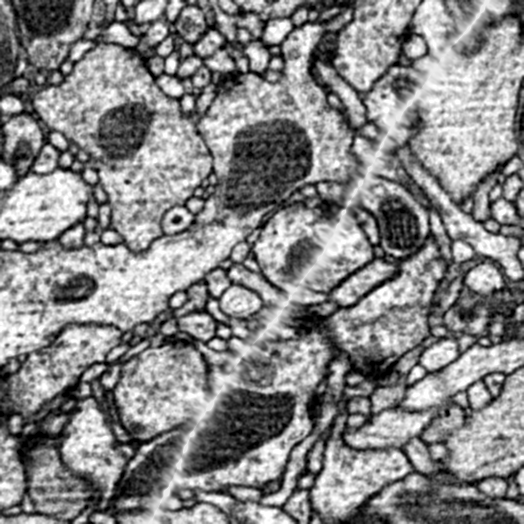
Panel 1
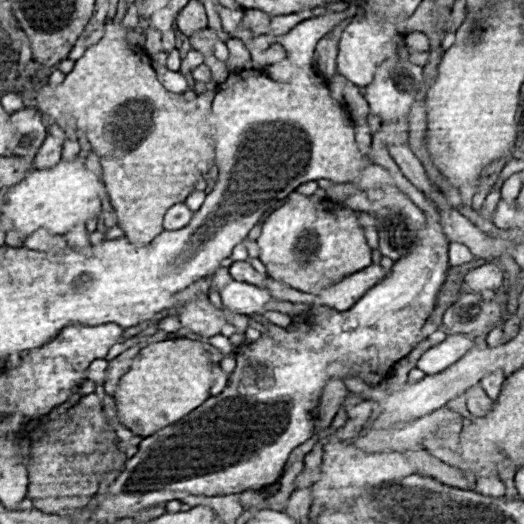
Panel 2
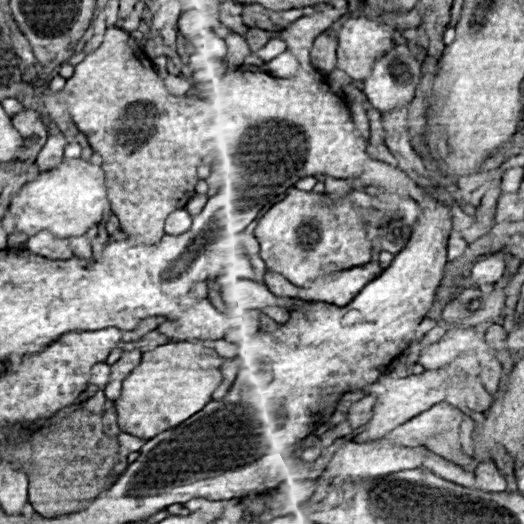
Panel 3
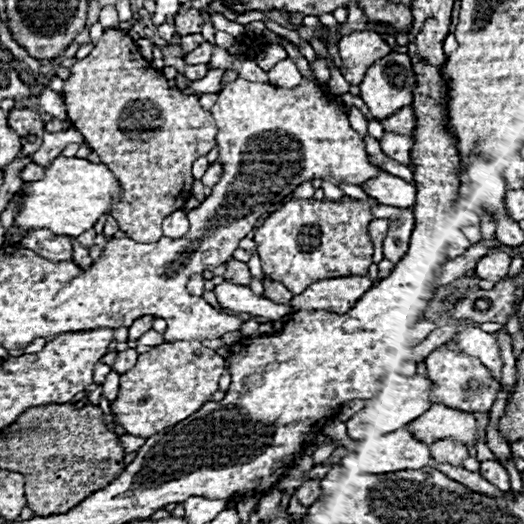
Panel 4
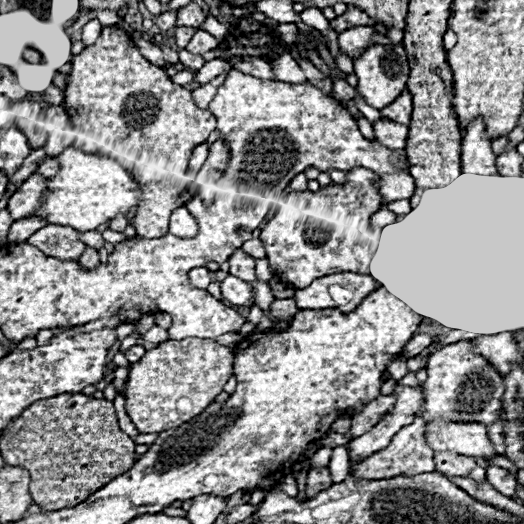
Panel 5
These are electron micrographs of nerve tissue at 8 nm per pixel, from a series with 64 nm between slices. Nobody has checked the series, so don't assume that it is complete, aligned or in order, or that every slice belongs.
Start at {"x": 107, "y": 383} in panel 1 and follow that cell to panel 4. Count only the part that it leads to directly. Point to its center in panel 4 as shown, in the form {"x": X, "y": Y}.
{"x": 125, "y": 361}

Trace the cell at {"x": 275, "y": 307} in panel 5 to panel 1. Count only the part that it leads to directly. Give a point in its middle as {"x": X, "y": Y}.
{"x": 238, "y": 301}

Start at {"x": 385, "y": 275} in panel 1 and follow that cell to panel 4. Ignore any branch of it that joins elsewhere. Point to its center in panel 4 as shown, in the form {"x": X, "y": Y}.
{"x": 338, "y": 295}

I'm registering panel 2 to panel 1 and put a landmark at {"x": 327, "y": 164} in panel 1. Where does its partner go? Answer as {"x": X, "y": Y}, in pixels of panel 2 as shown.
{"x": 329, "y": 161}

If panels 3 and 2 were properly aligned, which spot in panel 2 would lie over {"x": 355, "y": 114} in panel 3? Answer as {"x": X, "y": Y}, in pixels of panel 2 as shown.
{"x": 356, "y": 118}

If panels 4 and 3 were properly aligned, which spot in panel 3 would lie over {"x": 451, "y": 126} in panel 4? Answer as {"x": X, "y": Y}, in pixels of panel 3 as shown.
{"x": 452, "y": 118}

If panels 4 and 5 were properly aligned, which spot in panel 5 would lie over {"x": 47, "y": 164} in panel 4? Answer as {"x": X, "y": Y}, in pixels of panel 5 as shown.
{"x": 54, "y": 162}

